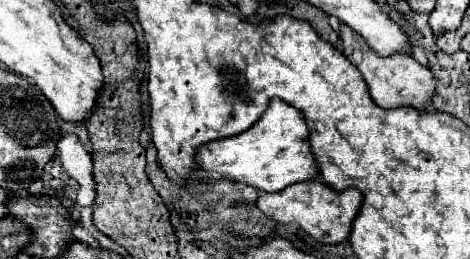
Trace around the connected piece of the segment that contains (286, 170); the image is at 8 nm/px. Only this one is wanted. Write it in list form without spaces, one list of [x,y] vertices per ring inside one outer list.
[[[278,98],[272,100],[272,108],[268,108],[252,128],[232,138],[214,140],[196,148],[194,160],[204,172],[218,172],[220,176],[254,186],[262,192],[280,192],[294,182],[304,182],[318,174],[302,114]]]

